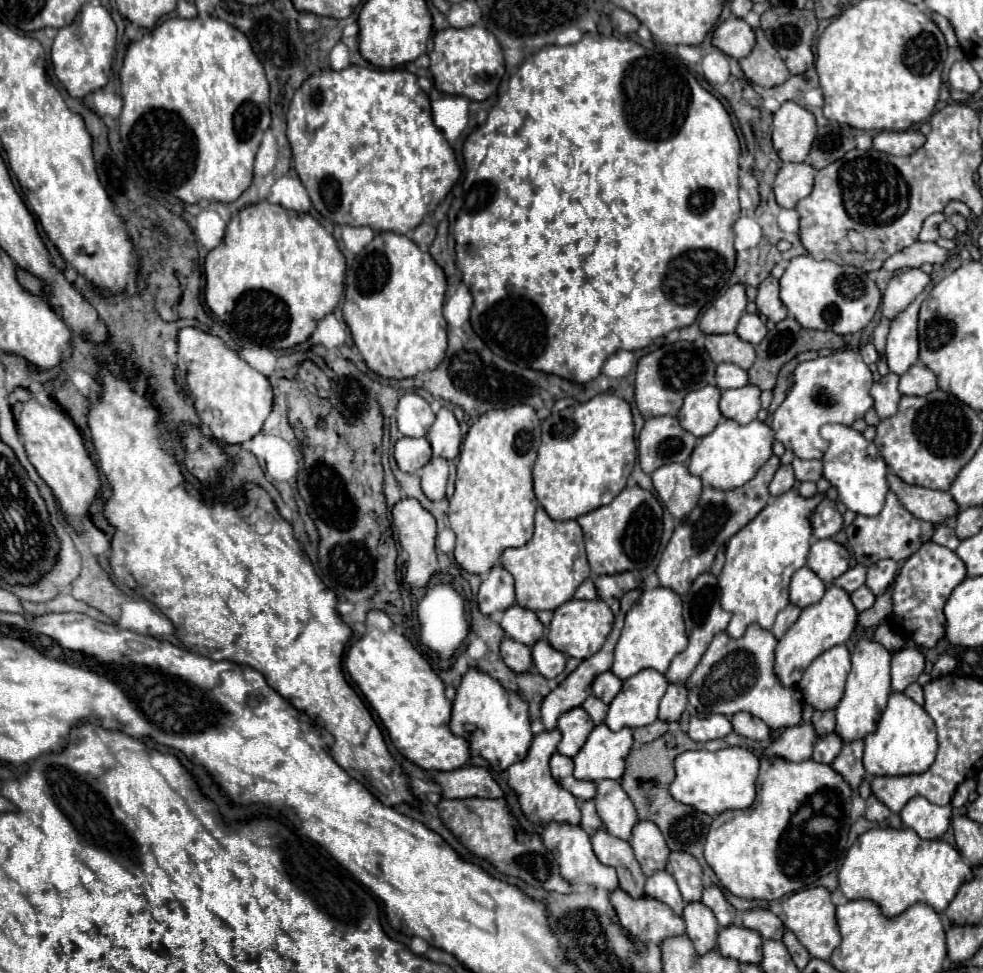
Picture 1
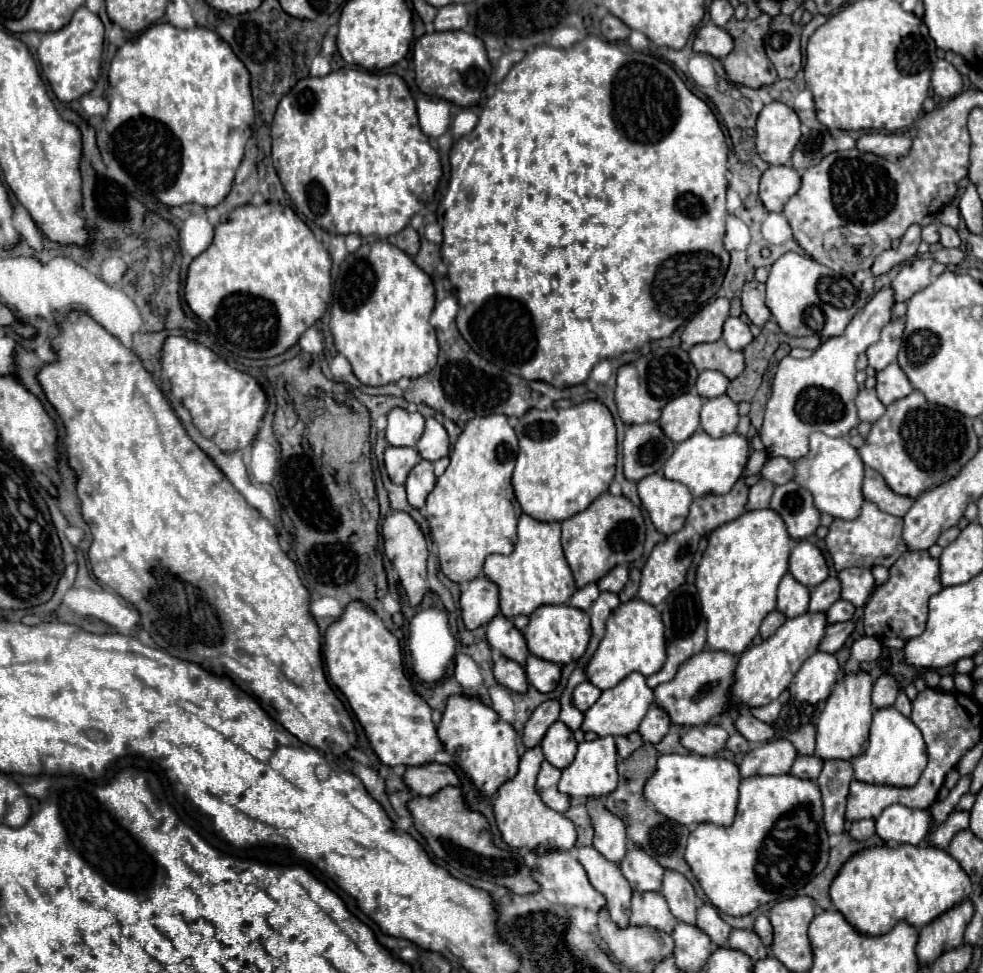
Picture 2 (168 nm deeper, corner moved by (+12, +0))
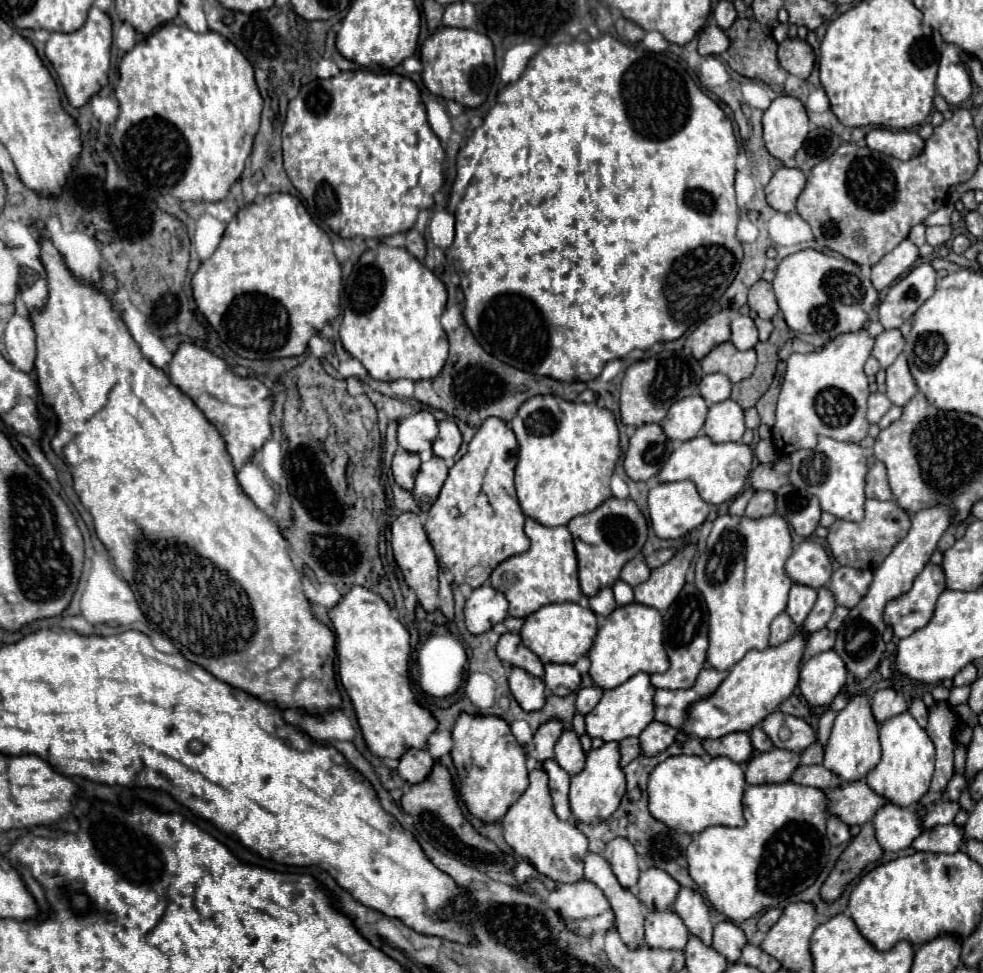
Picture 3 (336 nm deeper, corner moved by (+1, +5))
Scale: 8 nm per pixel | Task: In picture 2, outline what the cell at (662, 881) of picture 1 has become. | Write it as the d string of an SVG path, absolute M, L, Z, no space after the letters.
M638 890L632 894L632 914L630 914L630 924L634 926L650 926L650 928L658 928L664 932L672 932L676 926L676 918L674 914L670 914L670 908L666 906L666 898L662 898L660 892L642 892L638 894Z

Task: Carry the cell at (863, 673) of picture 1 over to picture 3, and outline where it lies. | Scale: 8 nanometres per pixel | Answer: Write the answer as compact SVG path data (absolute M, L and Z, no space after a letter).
M863 695L851 697L847 707L843 711L839 711L835 717L831 737L829 737L829 743L825 749L823 765L831 773L841 777L843 781L859 781L869 773L869 769L873 769L873 765L877 765L879 759L881 759L879 727L873 719L869 697L863 697Z

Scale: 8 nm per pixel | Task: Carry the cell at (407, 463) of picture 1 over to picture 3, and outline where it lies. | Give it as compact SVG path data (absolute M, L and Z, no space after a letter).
M399 451L393 457L393 465L391 465L395 483L401 489L405 489L405 491L413 491L413 481L415 481L415 475L417 475L419 465L421 465L419 455L409 453L409 451Z

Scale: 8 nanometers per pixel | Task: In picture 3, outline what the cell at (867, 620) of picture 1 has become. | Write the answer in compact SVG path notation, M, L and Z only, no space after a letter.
M821 629L821 631L813 633L813 635L809 637L809 641L805 643L805 651L803 651L803 659L801 659L801 663L807 661L809 657L817 655L817 653L823 653L823 651L833 649L833 645L835 645L835 633L833 633L833 631L829 631L829 629Z

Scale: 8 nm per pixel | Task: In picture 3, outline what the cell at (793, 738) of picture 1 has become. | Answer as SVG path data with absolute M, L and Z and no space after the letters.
M773 749L767 753L755 755L745 767L745 779L749 785L763 783L785 783L791 779L791 773L799 765L799 753Z

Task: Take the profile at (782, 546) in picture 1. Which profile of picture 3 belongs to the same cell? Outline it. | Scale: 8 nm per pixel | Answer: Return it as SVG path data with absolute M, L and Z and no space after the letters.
M721 515L715 519L707 549L695 565L695 587L701 591L709 609L709 649L707 663L717 671L731 669L751 649L765 649L769 641L771 621L785 611L791 579L785 575L785 561L791 557L791 531L783 517L769 515L763 519Z

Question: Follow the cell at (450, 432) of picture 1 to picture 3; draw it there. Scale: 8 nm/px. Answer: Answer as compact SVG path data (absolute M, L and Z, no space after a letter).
M453 421L439 423L439 435L433 443L433 453L441 459L453 459L461 447L461 431Z

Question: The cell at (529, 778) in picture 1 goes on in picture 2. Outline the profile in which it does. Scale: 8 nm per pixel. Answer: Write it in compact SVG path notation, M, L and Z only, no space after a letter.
M534 746L524 752L524 756L520 758L518 774L514 778L506 780L492 798L496 824L502 832L504 842L514 848L528 846L530 850L540 850L540 852L546 852L552 848L572 850L574 842L576 842L576 828L574 828L572 820L568 820L564 814L558 814L556 810L550 810L534 788L536 774L538 774L542 762L544 762L544 754L542 754L540 746Z

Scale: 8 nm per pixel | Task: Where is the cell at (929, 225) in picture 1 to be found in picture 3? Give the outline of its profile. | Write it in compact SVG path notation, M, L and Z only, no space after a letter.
M905 239L901 245L897 245L891 253L887 253L879 263L871 267L871 283L881 293L887 289L899 275L903 275L907 269L913 267L913 263L919 259L917 247Z

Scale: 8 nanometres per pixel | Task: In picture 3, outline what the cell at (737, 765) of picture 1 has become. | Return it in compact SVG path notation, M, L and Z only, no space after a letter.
M677 755L659 763L649 775L647 795L649 795L649 813L677 829L681 833L701 833L711 825L741 827L743 819L743 791L745 791L745 773L743 769L727 757L689 757Z

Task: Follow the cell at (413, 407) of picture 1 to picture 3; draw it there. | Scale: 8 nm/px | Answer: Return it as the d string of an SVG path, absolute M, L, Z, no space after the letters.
M419 411L399 423L399 445L409 453L431 451L437 437L437 419L429 411Z

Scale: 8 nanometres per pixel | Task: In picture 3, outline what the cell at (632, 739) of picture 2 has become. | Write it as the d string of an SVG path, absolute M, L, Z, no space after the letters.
M629 737L625 741L619 743L619 753L621 753L621 759L619 759L619 765L625 767L629 765L639 753L641 753L641 747L639 747L639 741L635 737Z

